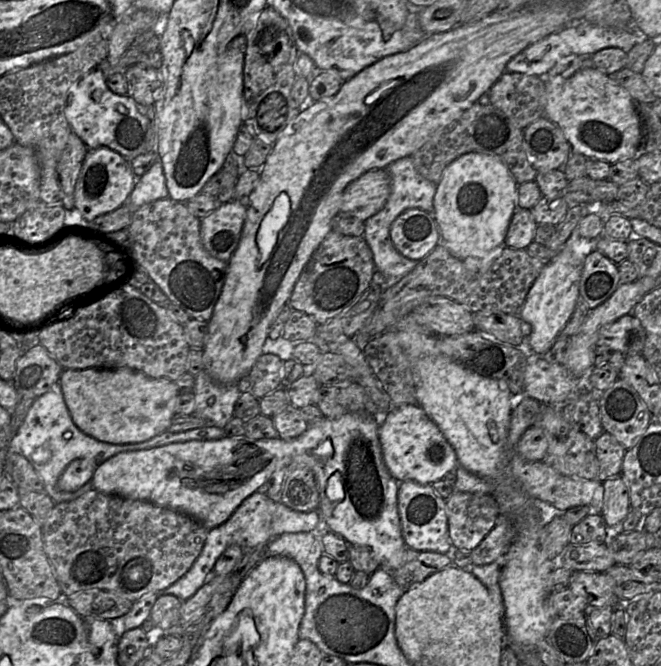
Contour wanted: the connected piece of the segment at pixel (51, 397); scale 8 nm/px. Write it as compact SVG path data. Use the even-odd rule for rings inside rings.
M60 382L35 399L16 434L16 449L31 463L43 481L45 492L55 502L67 502L77 499L93 489L92 482L87 482L74 492L64 492L58 488L58 479L66 467L80 458L80 451L90 451L98 456L98 461L106 461L120 452L145 450L147 441L130 444L111 444L99 441L82 432L73 422L66 406Z

